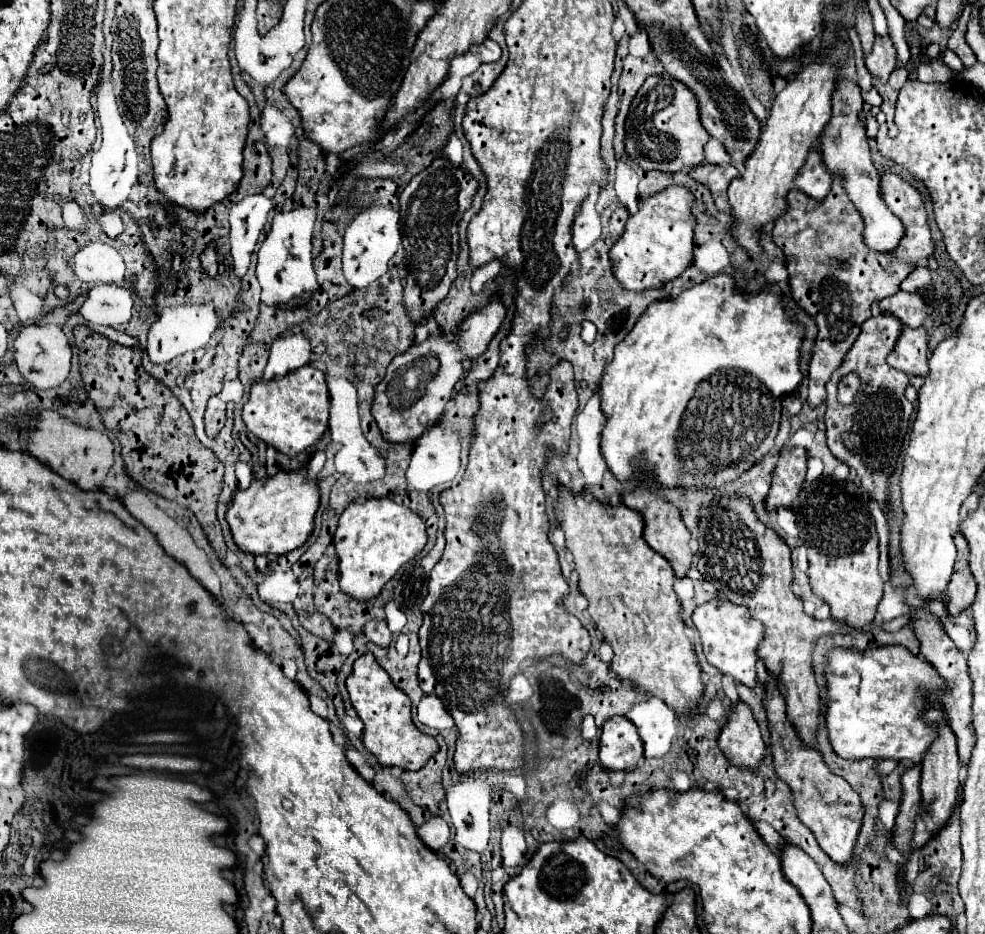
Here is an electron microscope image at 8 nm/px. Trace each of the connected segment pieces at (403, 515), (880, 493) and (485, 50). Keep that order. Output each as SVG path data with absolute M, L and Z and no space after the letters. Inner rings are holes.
M372 497L364 503L350 503L340 515L334 535L340 559L340 589L358 601L376 597L396 571L424 549L426 541L424 519L412 509L398 505L388 497Z
M882 313L880 317L870 317L864 321L862 331L850 351L846 353L842 365L832 373L830 381L826 383L828 399L826 399L826 439L828 447L834 457L844 461L848 467L856 469L862 487L868 493L874 493L880 503L886 501L886 487L888 487L888 477L892 475L896 461L902 451L902 443L908 431L908 421L914 411L912 403L904 397L904 389L910 383L910 377L906 373L894 371L888 367L886 357L892 351L892 345L896 345L896 337L900 335L902 323L888 315ZM856 371L860 377L860 393L854 401L854 405L842 405L836 399L838 383L842 377L848 373Z
M486 39L484 43L470 47L470 51L476 53L476 55L480 55L482 61L486 61L486 63L490 63L490 61L498 61L498 59L500 59L500 53L502 53L502 51L500 51L500 45L494 43L492 39Z

